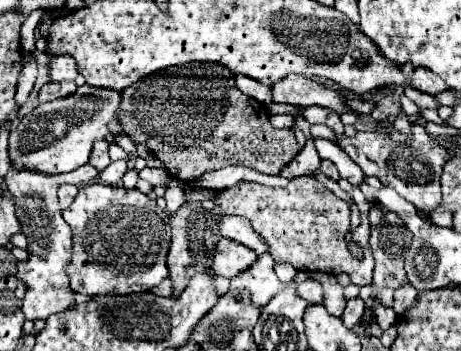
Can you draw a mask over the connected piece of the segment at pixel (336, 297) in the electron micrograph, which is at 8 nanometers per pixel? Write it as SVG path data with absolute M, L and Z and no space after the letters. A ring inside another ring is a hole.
M317 271L309 273L309 277L321 283L321 287L323 287L323 291L325 291L325 301L323 301L325 309L327 309L331 315L341 317L343 307L345 307L345 297L343 297L343 287L337 283L337 279L335 279L333 275L317 273Z

